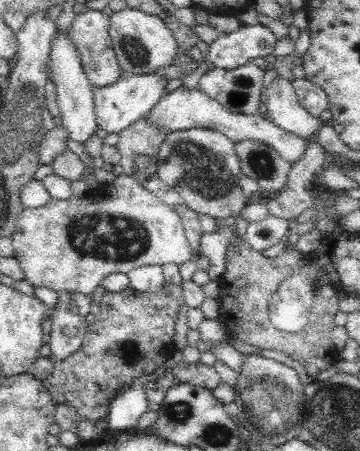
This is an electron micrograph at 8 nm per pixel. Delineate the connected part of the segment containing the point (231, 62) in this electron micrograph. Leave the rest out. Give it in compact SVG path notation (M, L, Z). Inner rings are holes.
M246 25L234 33L219 35L205 59L214 68L230 71L248 64L250 59L266 59L275 51L276 43L277 37L268 26Z

